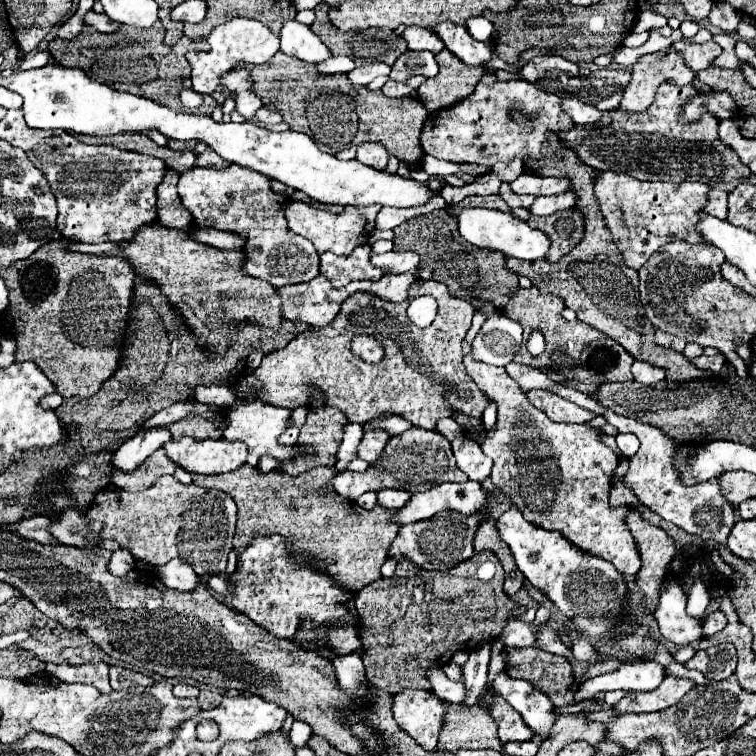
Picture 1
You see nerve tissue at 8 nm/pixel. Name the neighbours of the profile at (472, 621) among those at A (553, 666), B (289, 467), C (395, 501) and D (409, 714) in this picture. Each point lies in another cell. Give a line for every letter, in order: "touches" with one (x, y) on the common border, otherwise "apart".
A: apart
B: apart
C: apart
D: touches (411, 688)

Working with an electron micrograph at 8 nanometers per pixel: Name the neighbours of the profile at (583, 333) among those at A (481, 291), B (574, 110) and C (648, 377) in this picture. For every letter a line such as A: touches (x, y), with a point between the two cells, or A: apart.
A: touches (510, 298)
B: apart
C: touches (631, 371)

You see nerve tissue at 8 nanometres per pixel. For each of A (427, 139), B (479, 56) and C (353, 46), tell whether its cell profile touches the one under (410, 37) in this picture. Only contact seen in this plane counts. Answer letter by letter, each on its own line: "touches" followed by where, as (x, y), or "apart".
A: apart
B: touches (438, 37)
C: touches (404, 42)

